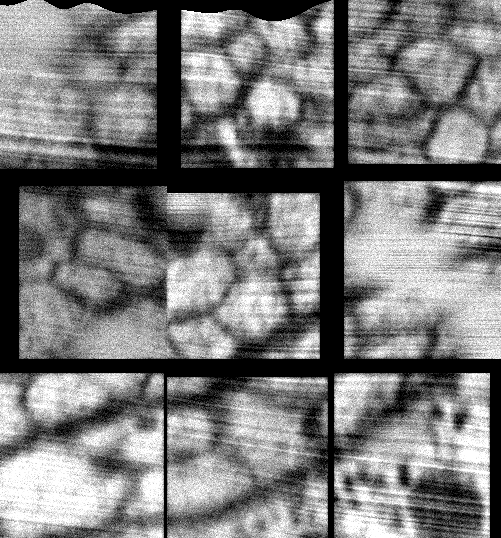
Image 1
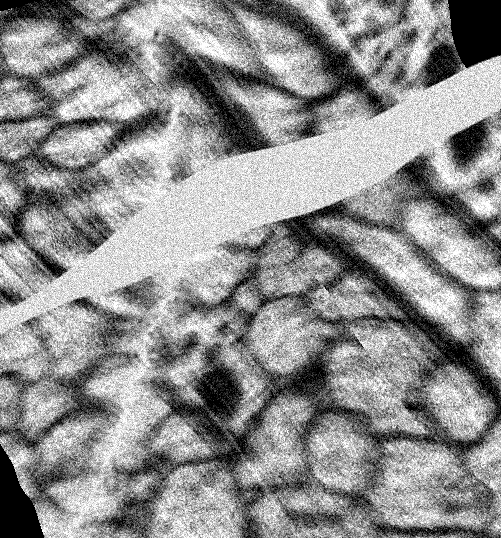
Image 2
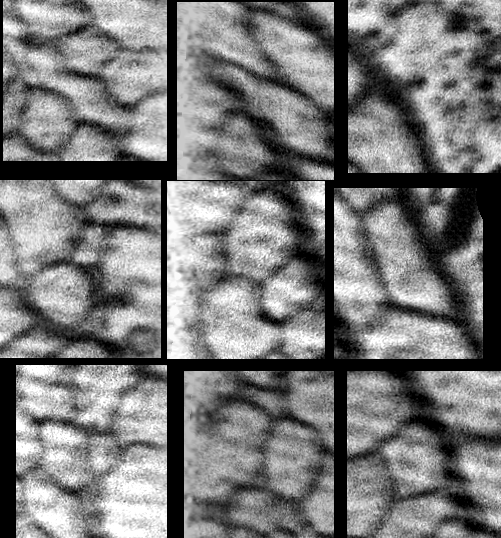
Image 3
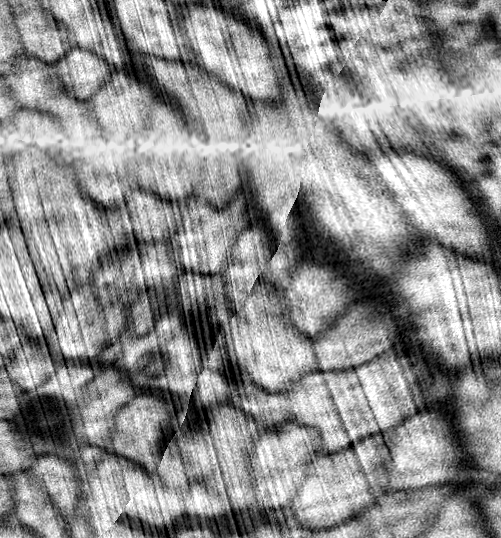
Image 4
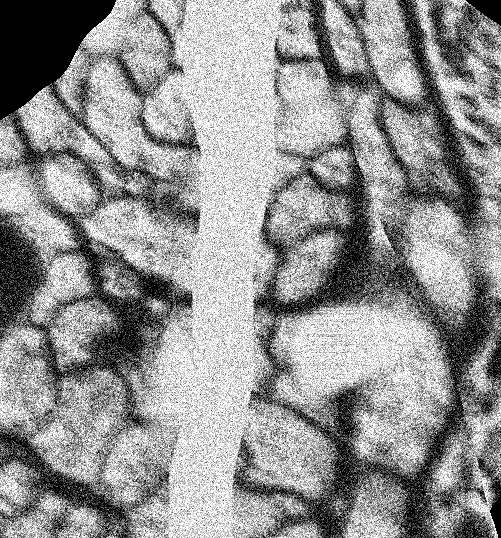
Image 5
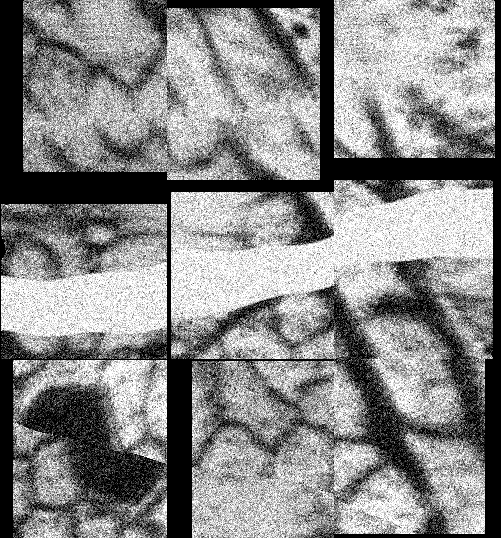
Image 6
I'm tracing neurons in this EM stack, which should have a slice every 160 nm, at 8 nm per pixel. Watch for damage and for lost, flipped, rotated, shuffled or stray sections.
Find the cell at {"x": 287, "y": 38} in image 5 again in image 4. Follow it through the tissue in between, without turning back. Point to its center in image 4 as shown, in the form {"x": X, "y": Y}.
{"x": 85, "y": 73}

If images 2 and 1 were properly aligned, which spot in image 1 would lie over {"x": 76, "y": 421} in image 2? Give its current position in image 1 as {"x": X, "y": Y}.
{"x": 245, "y": 52}

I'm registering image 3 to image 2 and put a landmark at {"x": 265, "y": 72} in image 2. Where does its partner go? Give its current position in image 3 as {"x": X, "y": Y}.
{"x": 313, "y": 107}

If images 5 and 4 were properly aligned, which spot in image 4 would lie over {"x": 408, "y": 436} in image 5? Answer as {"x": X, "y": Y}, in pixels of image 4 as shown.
{"x": 470, "y": 291}

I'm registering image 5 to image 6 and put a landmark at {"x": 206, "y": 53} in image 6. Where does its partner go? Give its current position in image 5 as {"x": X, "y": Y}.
{"x": 377, "y": 107}

